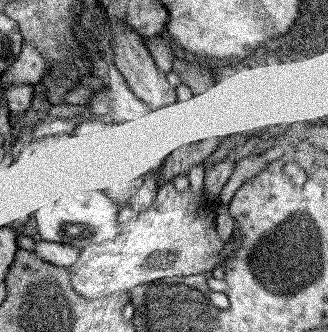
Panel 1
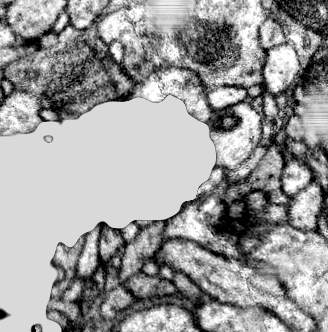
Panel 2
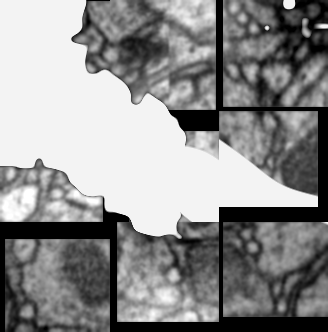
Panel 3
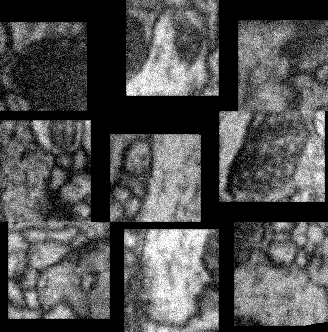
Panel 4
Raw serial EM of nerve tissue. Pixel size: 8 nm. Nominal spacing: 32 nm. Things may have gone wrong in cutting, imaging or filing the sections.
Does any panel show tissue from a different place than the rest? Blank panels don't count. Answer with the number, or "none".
4

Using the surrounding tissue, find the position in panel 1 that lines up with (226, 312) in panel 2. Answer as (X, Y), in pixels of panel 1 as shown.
(137, 21)

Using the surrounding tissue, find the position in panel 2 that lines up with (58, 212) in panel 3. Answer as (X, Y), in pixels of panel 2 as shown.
(243, 76)

